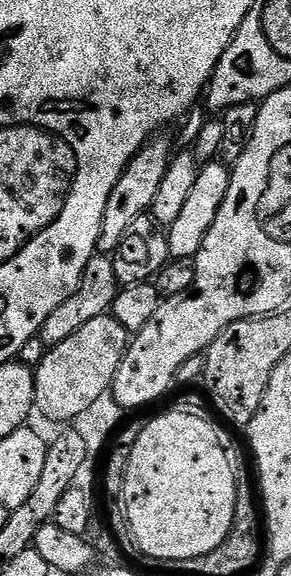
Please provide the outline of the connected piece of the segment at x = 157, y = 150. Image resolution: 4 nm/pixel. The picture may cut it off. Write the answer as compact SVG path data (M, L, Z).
M155 137L129 161L125 173L121 173L121 181L113 185L113 193L109 193L109 201L105 205L105 217L101 221L98 254L111 255L119 248L121 237L137 221L137 217L148 214L153 205L153 197L157 197L157 188L161 186L161 177L165 177L165 169L169 169L173 148L165 140Z

